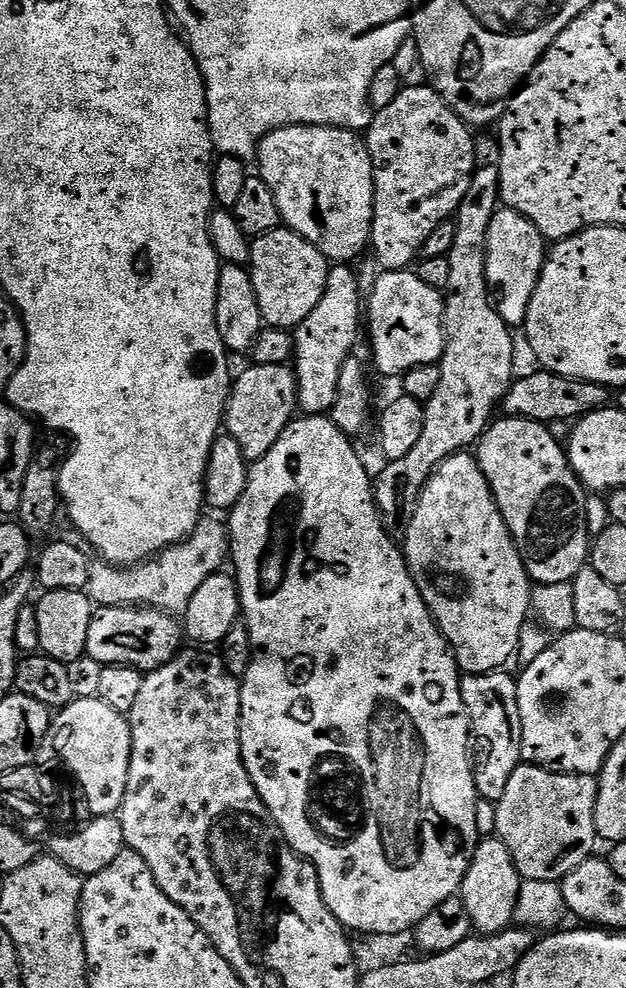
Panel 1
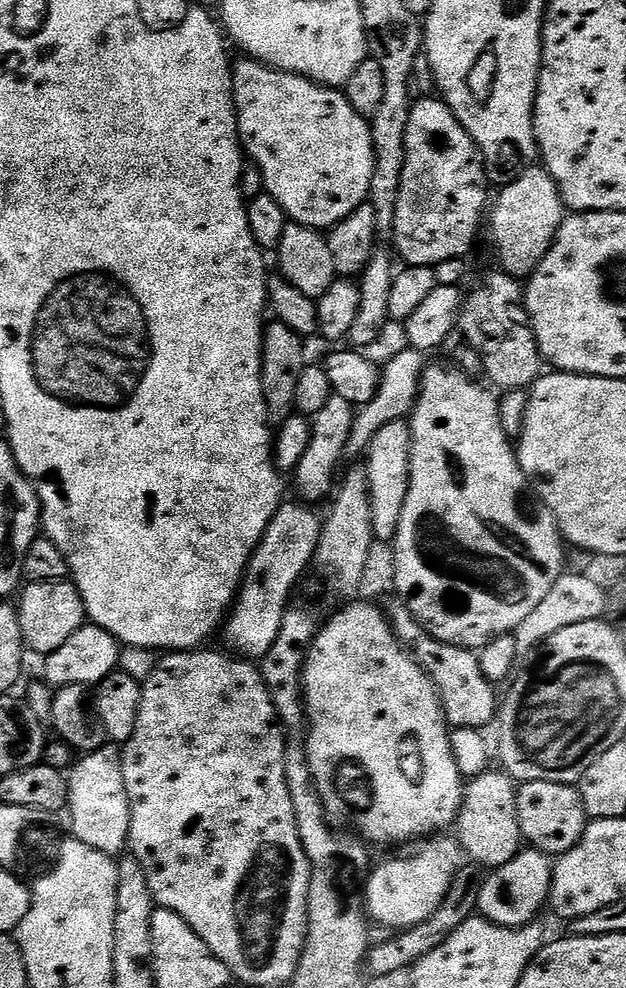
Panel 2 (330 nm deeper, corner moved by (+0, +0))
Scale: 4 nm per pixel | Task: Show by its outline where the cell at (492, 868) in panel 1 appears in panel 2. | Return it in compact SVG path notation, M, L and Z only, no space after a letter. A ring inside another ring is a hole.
M497 770L481 771L480 775L473 776L467 781L464 790L464 801L460 804L460 815L457 816L454 825L455 831L460 831L458 843L463 855L468 856L473 865L484 870L495 870L506 862L510 862L522 850L522 837L520 834L520 823L518 822L518 810L516 809L517 785L503 771Z

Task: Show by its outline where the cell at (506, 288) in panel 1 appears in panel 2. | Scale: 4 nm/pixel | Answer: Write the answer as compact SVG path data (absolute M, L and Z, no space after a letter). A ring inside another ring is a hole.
M542 166L527 168L517 180L503 185L499 189L500 197L495 197L490 208L490 220L492 216L492 240L496 243L496 252L500 255L499 267L515 278L528 278L536 271L536 268L546 258L546 254L552 248L556 240L556 232L565 222L566 209L564 200L560 196L558 186L554 178Z

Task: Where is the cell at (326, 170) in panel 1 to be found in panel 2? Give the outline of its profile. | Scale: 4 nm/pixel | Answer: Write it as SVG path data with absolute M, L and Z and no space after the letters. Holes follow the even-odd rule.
M240 58L240 61L235 61L232 69L232 97L236 103L236 125L240 131L240 142L247 159L256 165L256 169L260 171L264 179L267 195L274 197L280 203L289 221L302 224L305 228L327 230L338 222L342 222L351 212L358 210L360 204L369 199L370 182L374 178L372 129L369 121L363 116L359 116L354 110L354 106L350 106L348 97L343 91L325 88L315 84L313 80L306 79L305 76L295 76L292 72L277 72L251 58Z

